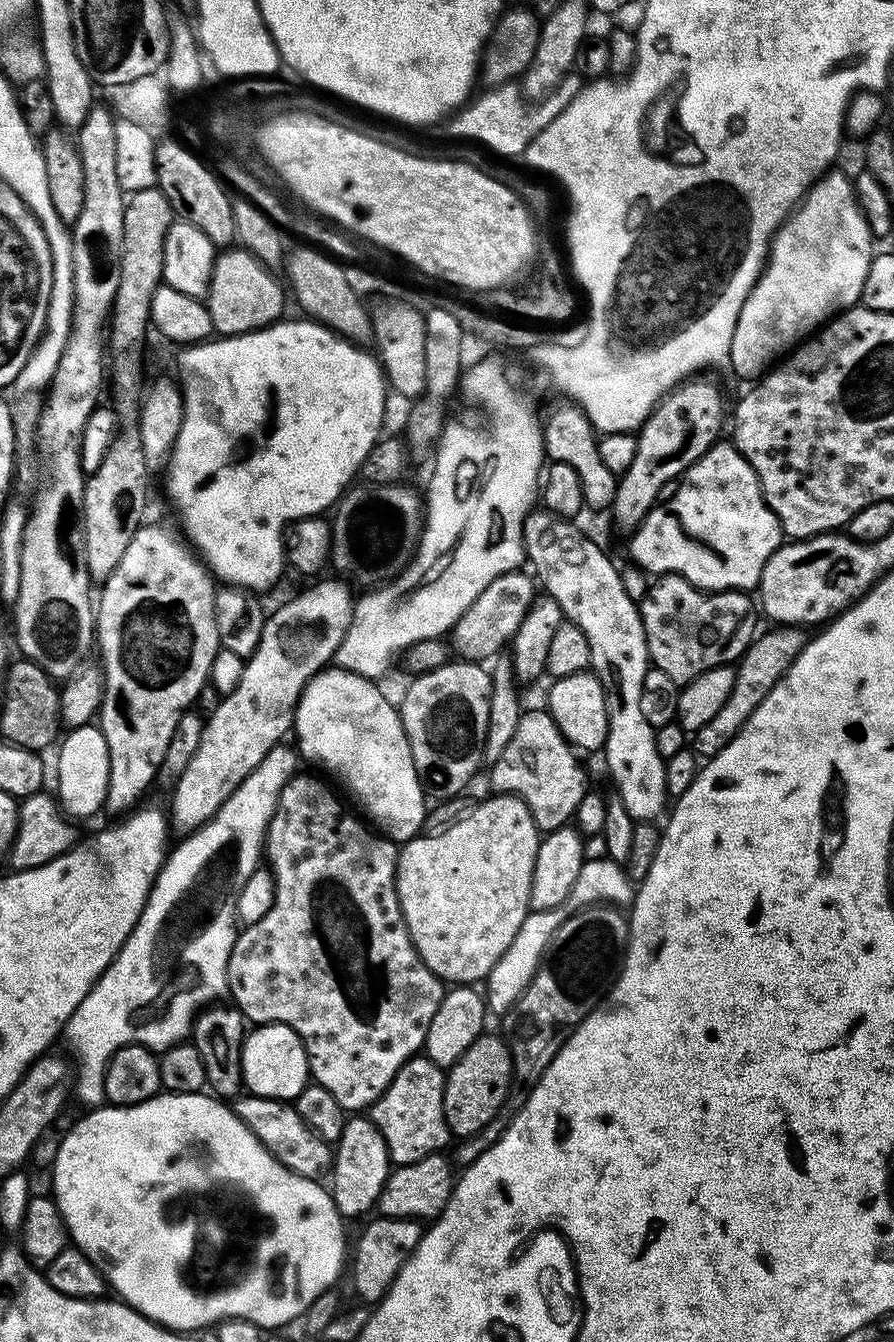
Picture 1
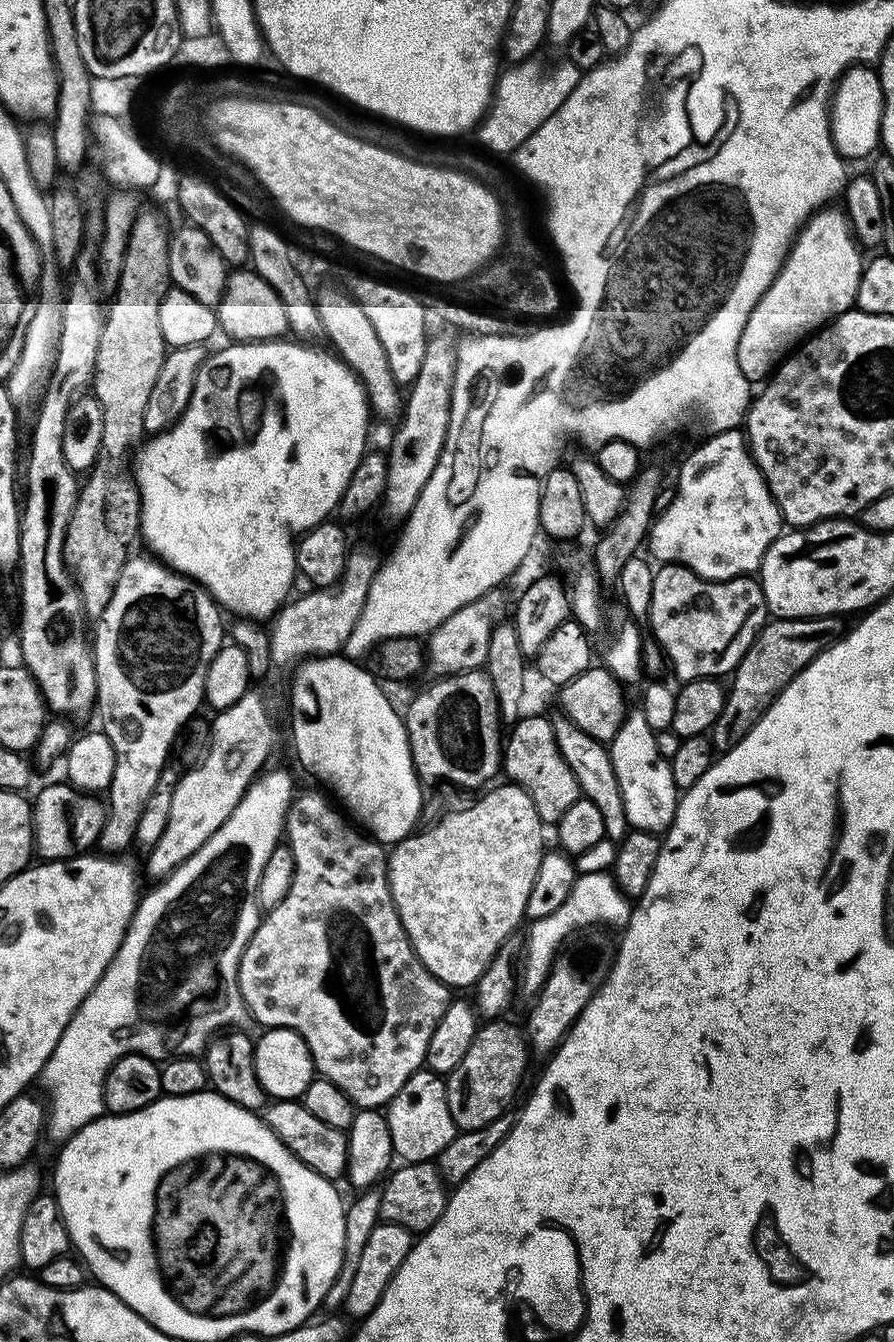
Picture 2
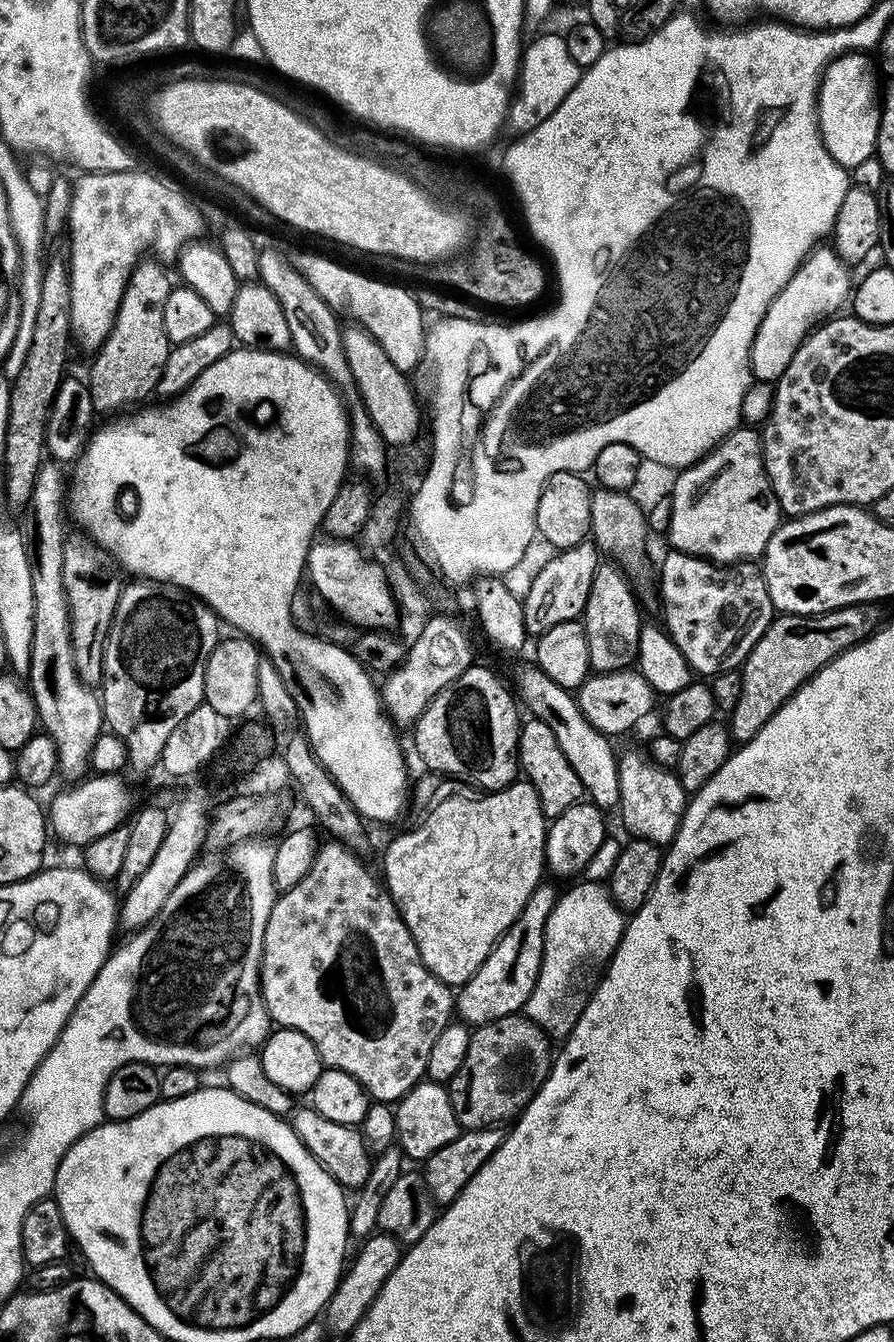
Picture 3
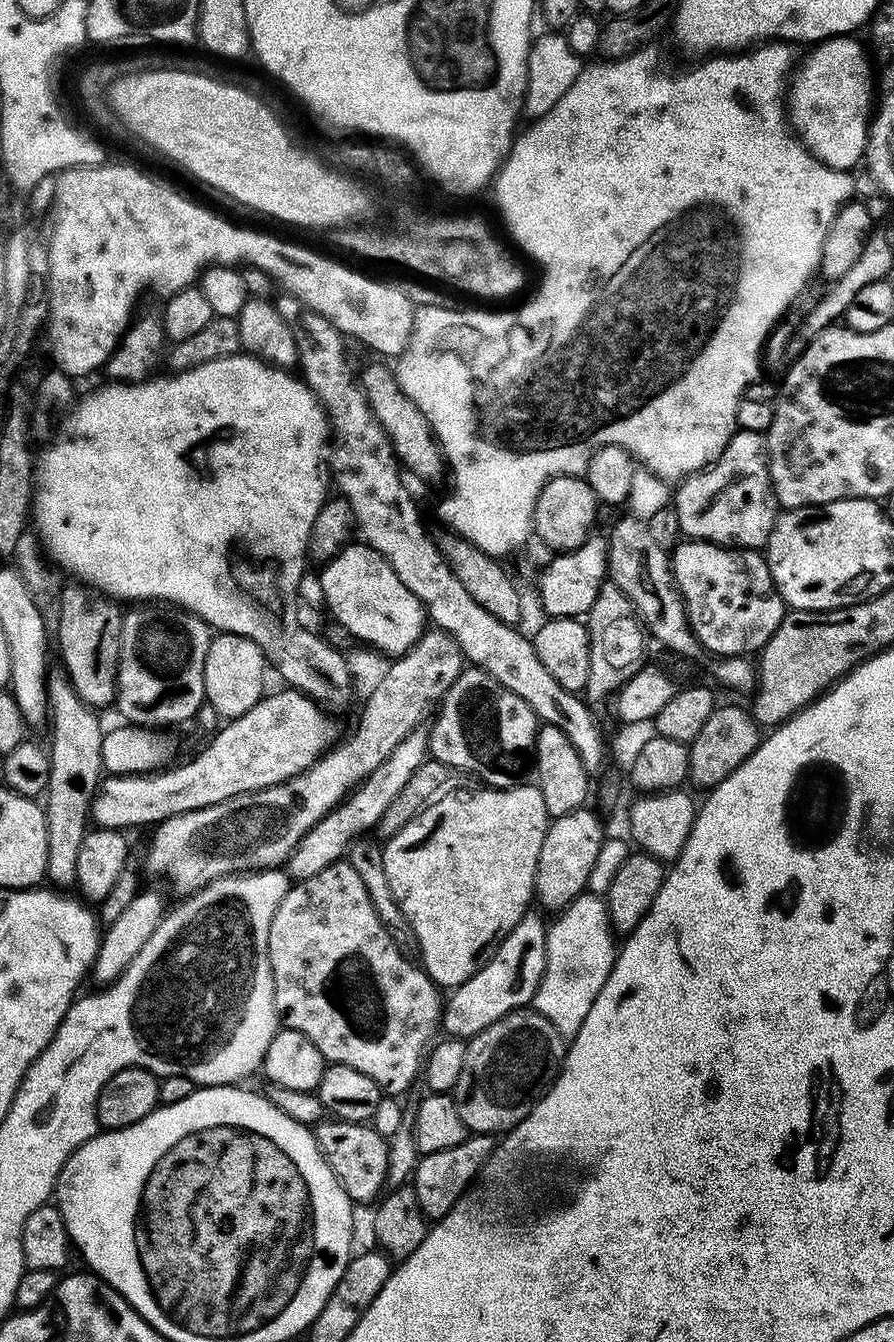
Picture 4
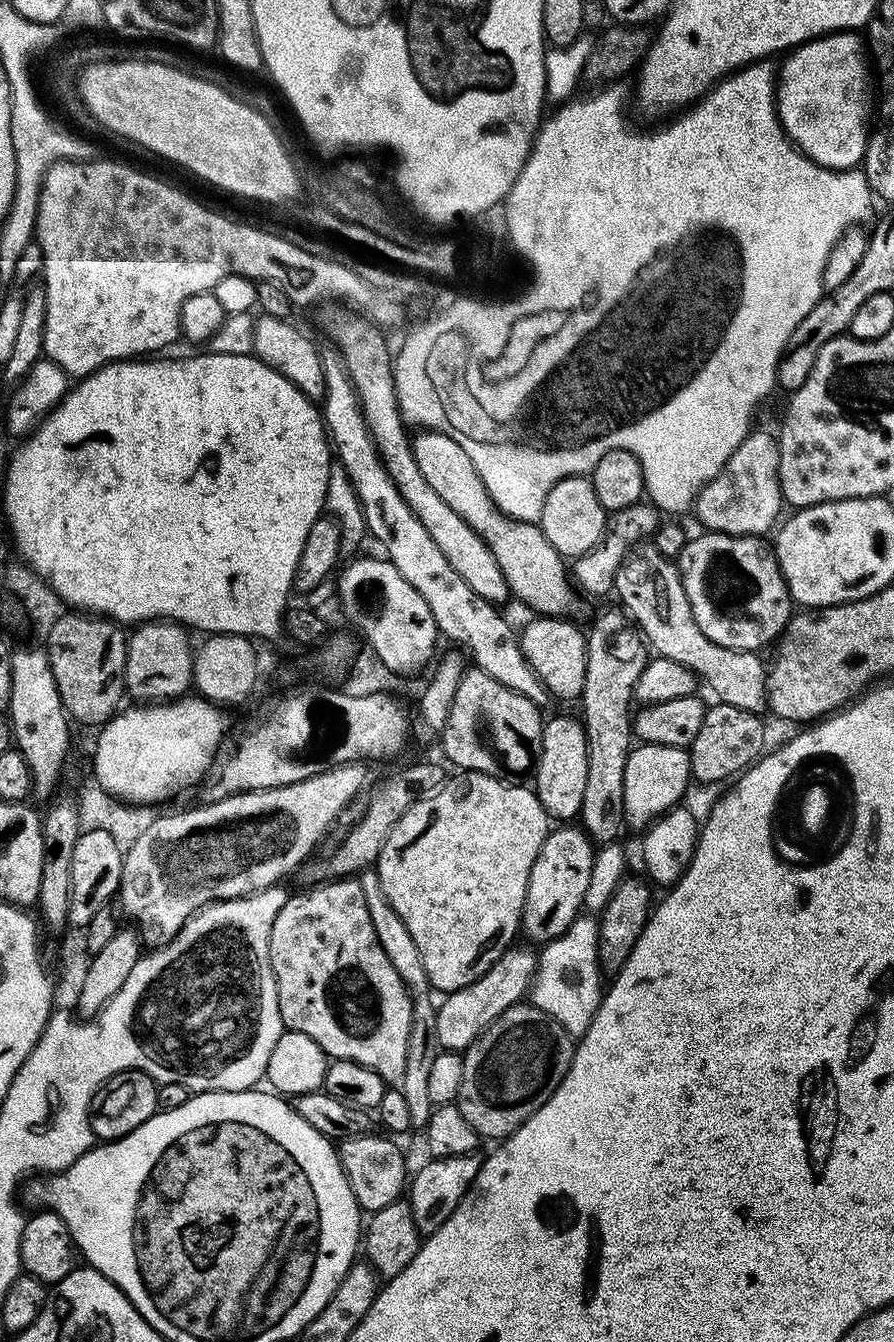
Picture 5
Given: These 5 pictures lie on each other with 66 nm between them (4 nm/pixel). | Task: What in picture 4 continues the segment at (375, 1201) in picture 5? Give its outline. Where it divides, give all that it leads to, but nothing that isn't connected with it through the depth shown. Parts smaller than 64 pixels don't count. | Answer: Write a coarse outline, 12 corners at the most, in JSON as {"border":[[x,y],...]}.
{"border":[[325,1118],[314,1135],[353,1202],[385,1191],[389,1141]]}

